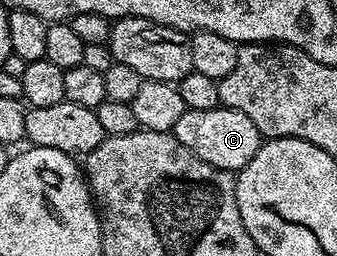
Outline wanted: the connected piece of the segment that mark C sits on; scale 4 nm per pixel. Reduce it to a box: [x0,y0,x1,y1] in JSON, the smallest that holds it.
[172,104,264,172]

